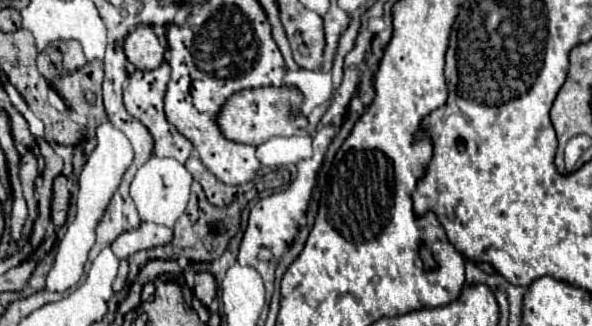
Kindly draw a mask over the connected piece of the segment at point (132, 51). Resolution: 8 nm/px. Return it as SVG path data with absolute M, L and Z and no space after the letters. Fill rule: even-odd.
M138 25L128 33L124 51L128 61L140 71L152 71L164 61L164 47L158 43L150 25Z

